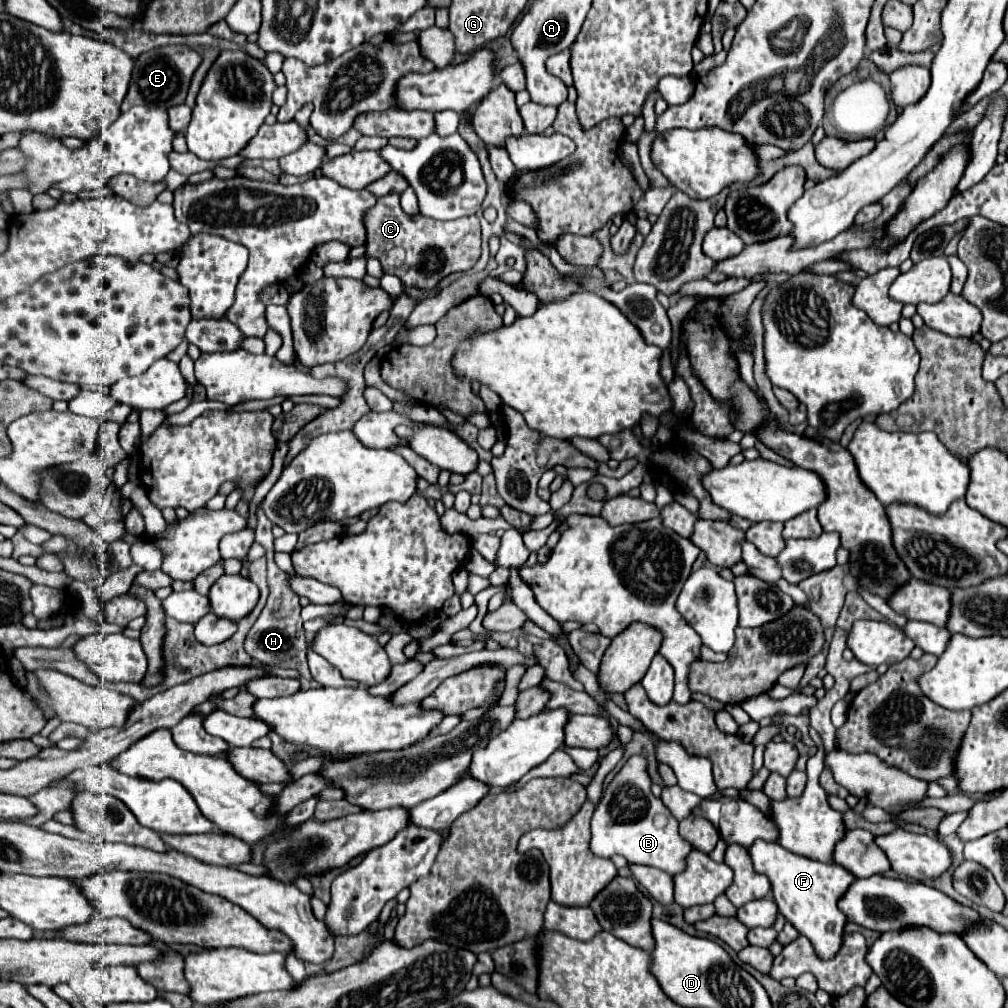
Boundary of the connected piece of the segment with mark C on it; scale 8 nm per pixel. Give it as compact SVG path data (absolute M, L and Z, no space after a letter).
M388 193L378 197L376 205L366 211L366 257L374 257L382 263L384 273L396 275L406 287L434 289L444 277L456 271L468 271L476 265L480 257L480 221L476 215L454 219L454 221L434 221L422 215L406 215L400 207L400 195Z

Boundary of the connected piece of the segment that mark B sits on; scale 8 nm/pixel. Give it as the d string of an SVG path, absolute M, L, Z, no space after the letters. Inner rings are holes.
M640 755L628 759L596 807L592 817L590 849L598 857L612 857L618 853L626 857L630 865L648 865L670 875L686 869L686 855L692 851L692 847L680 837L678 821L672 817L672 813L660 799L652 795L646 761Z

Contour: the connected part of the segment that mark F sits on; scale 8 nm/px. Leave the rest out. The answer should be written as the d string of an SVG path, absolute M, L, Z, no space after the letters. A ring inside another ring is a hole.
M762 839L748 847L748 855L754 863L754 869L770 879L774 901L786 921L790 921L800 931L800 935L808 937L814 943L818 957L832 959L842 945L842 933L846 923L846 915L838 909L838 899L846 893L856 877L836 863L810 861L806 857L798 857L786 851L778 843Z

